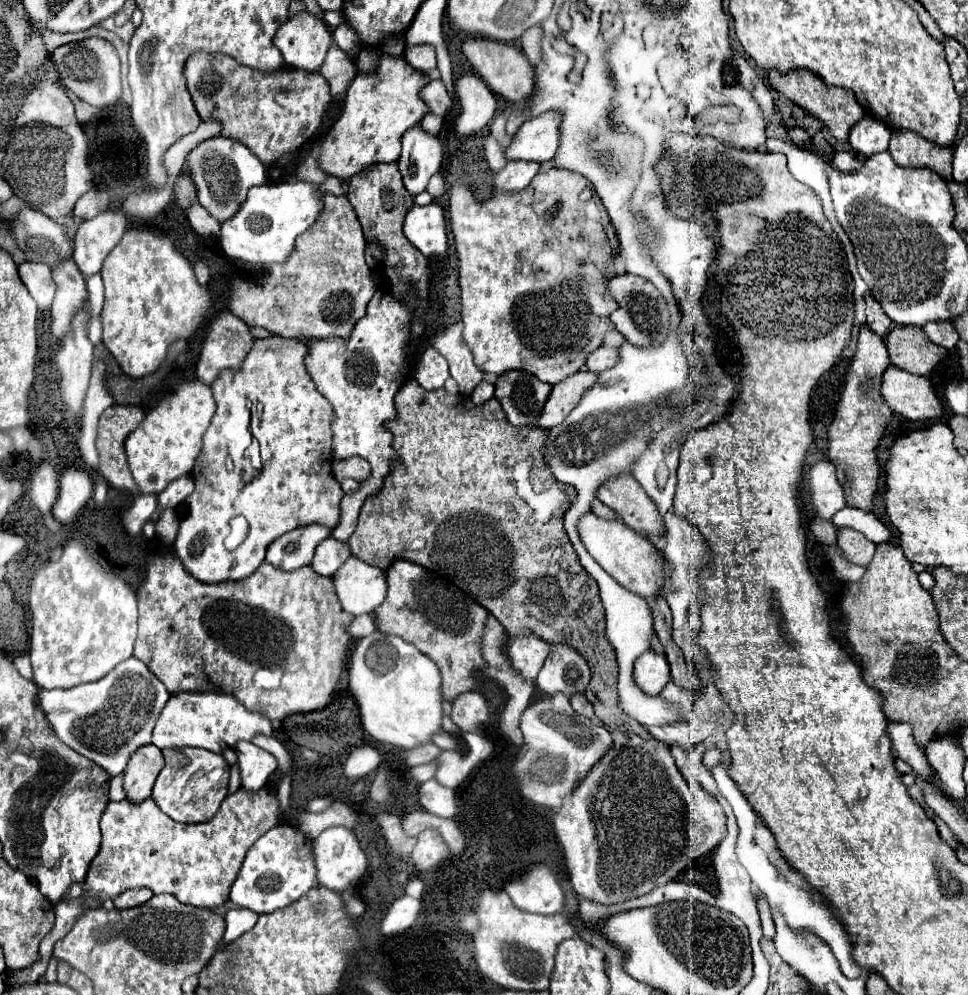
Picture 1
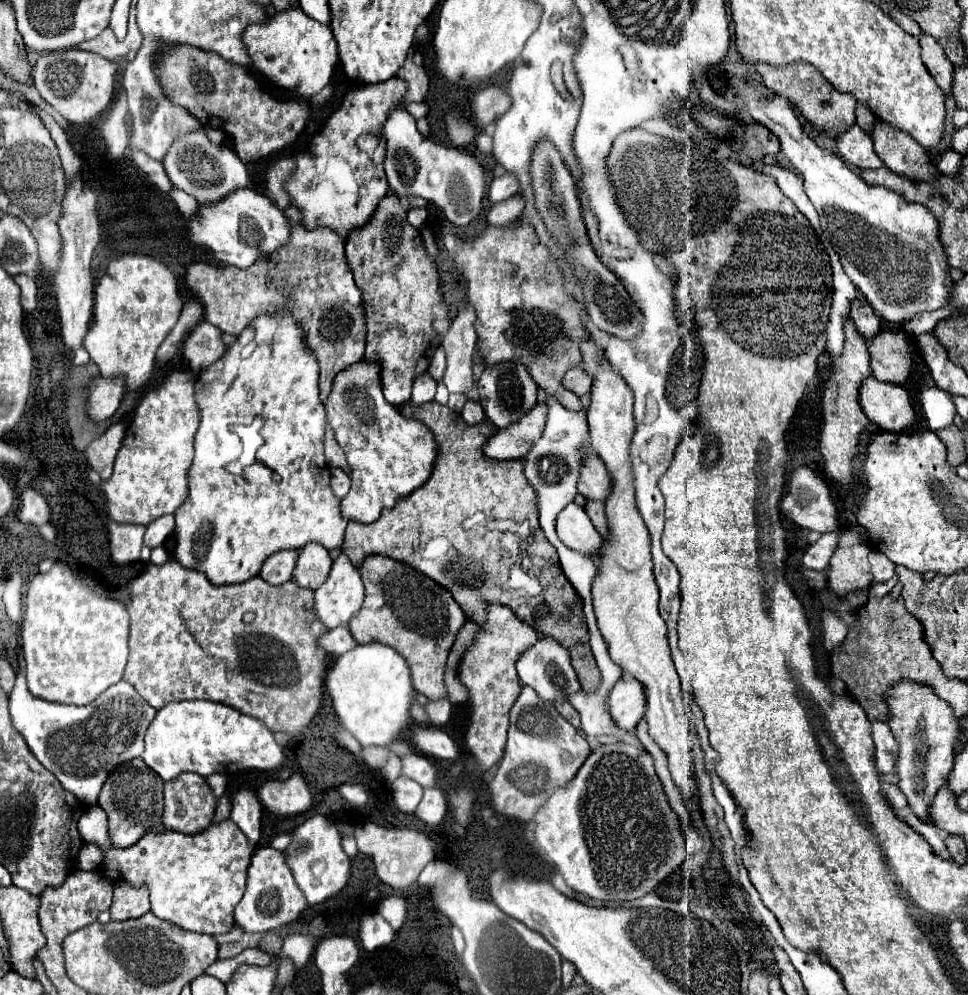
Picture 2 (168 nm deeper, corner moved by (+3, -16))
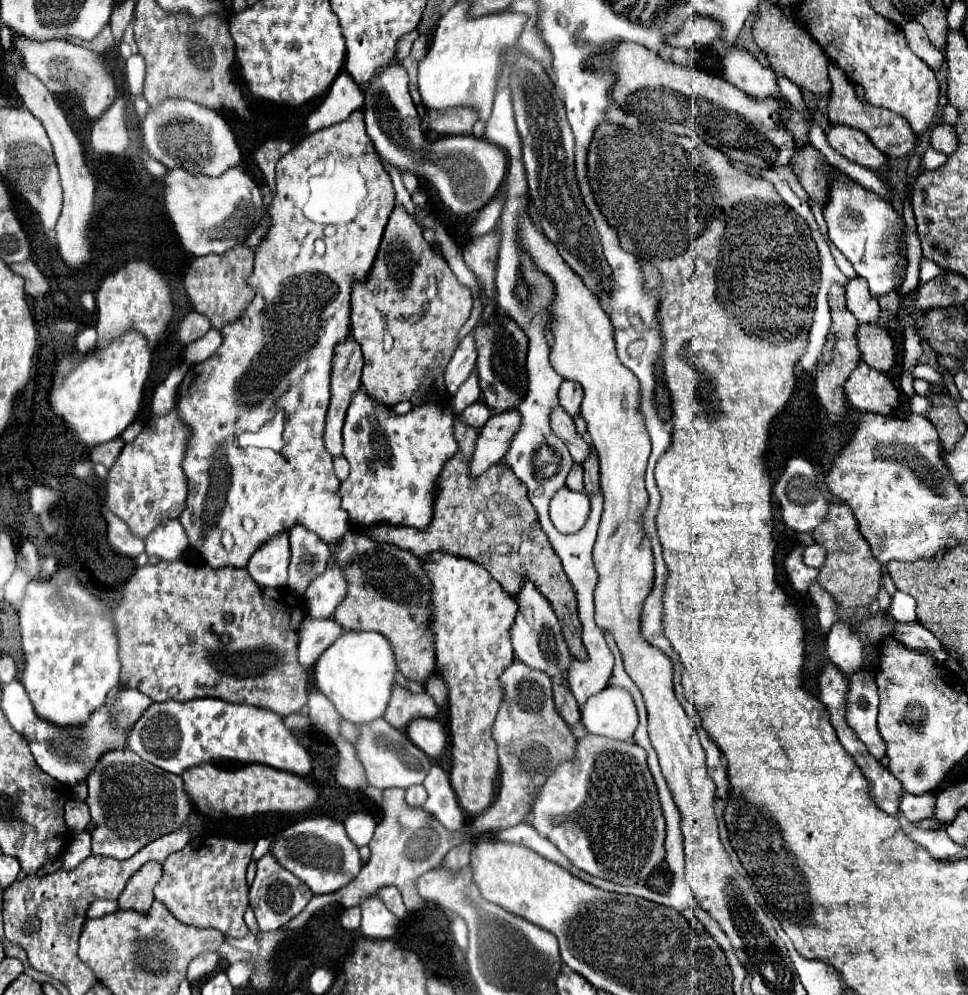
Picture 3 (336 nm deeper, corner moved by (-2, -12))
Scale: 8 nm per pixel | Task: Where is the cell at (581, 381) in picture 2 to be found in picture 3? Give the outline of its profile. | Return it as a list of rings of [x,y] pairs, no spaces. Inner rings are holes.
[[[565,380],[559,390],[559,404],[569,412],[569,416],[579,416],[581,414],[581,402],[583,402],[583,388],[579,384],[571,384]]]

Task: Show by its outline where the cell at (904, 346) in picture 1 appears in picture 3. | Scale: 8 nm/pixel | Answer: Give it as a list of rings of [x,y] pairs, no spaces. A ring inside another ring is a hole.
[[[861,324],[855,332],[861,360],[875,370],[889,370],[895,364],[895,348],[891,336],[877,324]]]

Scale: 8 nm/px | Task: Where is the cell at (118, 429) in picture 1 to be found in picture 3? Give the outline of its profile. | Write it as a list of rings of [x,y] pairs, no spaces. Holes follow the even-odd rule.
[[[115,438],[115,440],[107,442],[107,444],[99,444],[99,446],[95,446],[91,450],[91,460],[103,464],[105,468],[111,468],[113,462],[117,460],[117,456],[121,454],[123,446],[125,446],[125,442],[121,438]]]

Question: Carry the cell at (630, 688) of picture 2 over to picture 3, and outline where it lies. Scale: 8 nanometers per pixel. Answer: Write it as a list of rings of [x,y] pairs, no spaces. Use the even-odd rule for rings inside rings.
[[[605,688],[581,706],[581,722],[589,734],[631,740],[637,728],[637,708],[623,688]]]

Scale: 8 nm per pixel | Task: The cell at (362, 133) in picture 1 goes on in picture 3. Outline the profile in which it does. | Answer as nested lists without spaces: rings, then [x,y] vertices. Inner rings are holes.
[[[357,110],[357,112],[353,112],[347,120],[343,120],[343,122],[339,122],[339,124],[333,124],[333,126],[329,126],[329,128],[325,128],[325,130],[319,130],[319,132],[315,132],[315,134],[309,134],[305,140],[301,140],[291,152],[287,152],[279,162],[277,162],[277,188],[275,188],[275,196],[273,196],[273,202],[269,204],[269,228],[267,228],[267,234],[263,236],[263,240],[261,240],[261,244],[255,248],[255,266],[253,266],[253,274],[247,278],[247,284],[255,290],[255,296],[253,296],[253,300],[249,302],[249,306],[245,308],[245,314],[241,314],[241,318],[237,318],[235,322],[231,322],[231,324],[225,324],[223,326],[223,330],[221,330],[221,334],[223,334],[223,344],[215,350],[215,354],[213,356],[209,356],[209,360],[205,360],[205,362],[201,362],[201,364],[195,364],[189,372],[187,372],[187,376],[183,378],[183,382],[181,382],[181,386],[179,386],[179,392],[177,392],[177,410],[179,410],[179,420],[189,428],[189,438],[187,438],[187,452],[185,452],[185,460],[183,460],[183,472],[185,472],[185,476],[187,476],[187,488],[189,488],[189,492],[187,492],[187,508],[183,510],[183,514],[179,516],[179,522],[183,524],[183,528],[185,528],[185,532],[187,532],[187,536],[189,536],[189,540],[191,540],[191,546],[195,548],[195,550],[199,550],[201,552],[201,556],[207,560],[207,564],[209,566],[213,566],[213,568],[223,568],[223,566],[235,566],[235,568],[245,568],[247,566],[247,560],[251,558],[251,552],[255,552],[255,548],[259,548],[259,544],[263,544],[263,540],[267,540],[267,536],[273,536],[273,534],[279,534],[279,532],[287,532],[287,528],[291,528],[291,524],[303,524],[307,530],[311,530],[311,532],[315,532],[319,538],[323,538],[327,544],[335,544],[339,538],[343,538],[343,534],[347,534],[349,532],[349,516],[347,516],[347,512],[345,510],[341,510],[341,500],[339,500],[339,494],[337,494],[337,488],[339,488],[339,480],[337,480],[337,476],[335,476],[335,472],[333,472],[333,458],[331,458],[331,454],[327,454],[327,450],[325,450],[325,444],[323,444],[323,432],[325,432],[325,416],[327,416],[327,408],[329,408],[329,400],[331,400],[331,390],[329,390],[329,380],[331,380],[331,362],[333,362],[333,350],[335,350],[335,346],[339,344],[339,342],[343,342],[347,336],[349,336],[349,332],[351,332],[351,290],[353,290],[353,284],[355,282],[363,282],[363,280],[367,280],[367,276],[369,276],[369,270],[371,270],[371,266],[373,266],[373,262],[375,262],[375,256],[377,256],[377,250],[379,250],[379,242],[381,242],[381,236],[383,236],[383,230],[385,230],[385,226],[387,226],[387,220],[389,220],[389,214],[393,212],[393,208],[395,208],[395,190],[391,188],[391,178],[387,176],[387,170],[385,170],[385,166],[381,164],[381,160],[379,160],[379,156],[377,156],[377,152],[375,152],[375,146],[369,142],[369,136],[367,136],[367,132],[365,132],[365,124],[363,124],[363,112],[361,110]],[[315,238],[325,238],[325,242],[327,242],[327,252],[325,252],[325,256],[317,256],[315,252],[313,252],[313,242],[315,242]],[[277,410],[287,410],[287,426],[285,426],[285,438],[289,440],[289,446],[285,446],[285,450],[279,454],[279,452],[275,452],[275,450],[243,450],[239,444],[237,444],[237,438],[239,438],[239,434],[243,432],[243,428],[247,428],[247,426],[241,426],[241,424],[265,424],[267,420],[271,420],[275,414],[277,414]],[[225,530],[229,530],[231,532],[231,536],[233,536],[233,540],[235,540],[235,544],[233,544],[233,548],[227,552],[225,548],[223,548],[223,544],[221,544],[221,534],[225,532]]]

